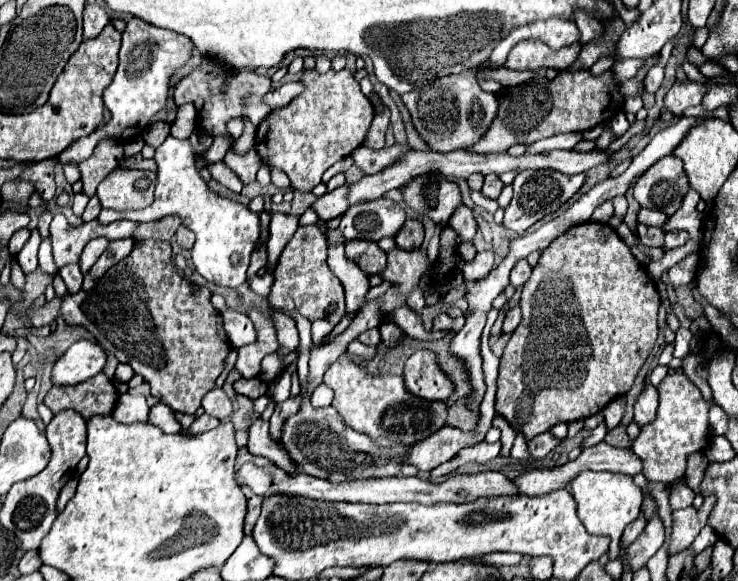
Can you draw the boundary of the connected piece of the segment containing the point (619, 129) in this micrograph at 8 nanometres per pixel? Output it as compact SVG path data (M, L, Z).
M625 112L615 114L615 118L611 120L611 128L613 128L613 134L617 134L617 136L621 136L621 134L627 132L629 122L627 122L627 118L625 118Z

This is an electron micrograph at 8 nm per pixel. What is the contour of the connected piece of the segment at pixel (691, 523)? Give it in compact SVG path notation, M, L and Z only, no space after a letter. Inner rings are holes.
M707 496L701 508L685 508L673 512L673 528L671 528L671 540L667 544L667 554L681 552L691 546L699 530L707 524L707 516L715 504L713 496Z

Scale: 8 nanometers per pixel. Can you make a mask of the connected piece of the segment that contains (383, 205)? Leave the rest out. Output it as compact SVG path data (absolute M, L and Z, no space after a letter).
M377 198L373 202L351 206L343 218L339 230L347 240L371 240L395 238L399 228L403 228L407 216L405 210L387 198Z

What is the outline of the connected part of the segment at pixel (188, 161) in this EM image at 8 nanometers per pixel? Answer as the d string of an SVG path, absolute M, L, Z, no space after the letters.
M165 140L155 150L157 170L157 188L155 200L151 206L141 210L115 211L102 209L98 220L107 225L116 220L127 219L134 222L150 222L164 217L177 215L183 224L195 232L195 244L191 250L191 260L195 270L211 284L237 288L245 282L245 272L249 268L249 256L259 242L259 214L249 210L249 206L223 198L213 192L207 182L199 176L197 166L193 164L193 148L187 140Z

